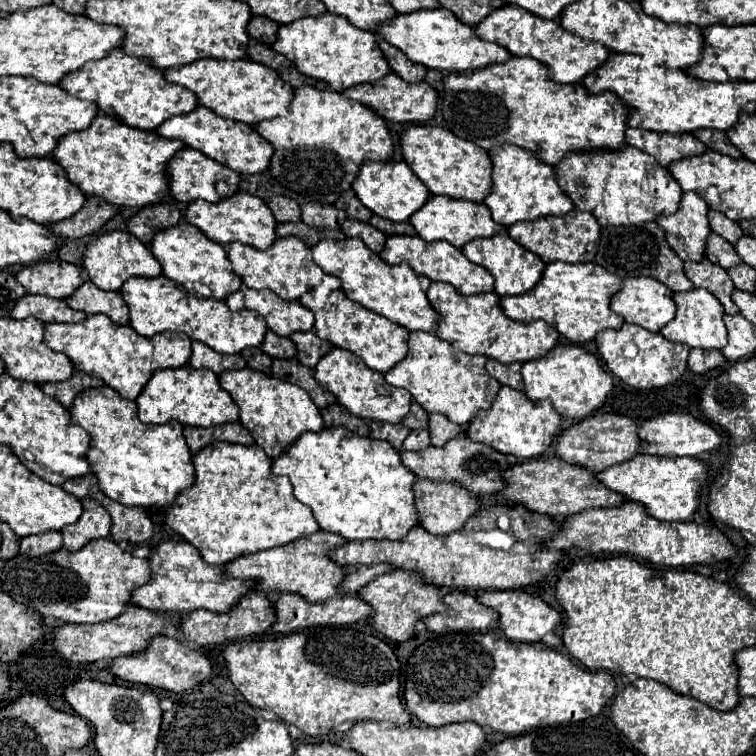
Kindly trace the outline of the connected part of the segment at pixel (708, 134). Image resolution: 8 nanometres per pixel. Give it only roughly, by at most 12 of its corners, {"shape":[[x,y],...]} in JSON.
{"shape":[[696,130],[700,142],[726,156],[744,158],[720,130]]}

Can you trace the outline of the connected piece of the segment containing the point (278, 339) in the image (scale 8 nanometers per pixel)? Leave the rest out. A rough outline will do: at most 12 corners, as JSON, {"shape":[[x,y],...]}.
{"shape":[[266,332],[260,346],[270,358],[296,358],[290,338]]}

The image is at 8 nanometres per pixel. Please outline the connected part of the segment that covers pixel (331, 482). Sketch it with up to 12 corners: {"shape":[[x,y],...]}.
{"shape":[[304,432],[272,462],[320,528],[400,540],[418,526],[390,442]]}

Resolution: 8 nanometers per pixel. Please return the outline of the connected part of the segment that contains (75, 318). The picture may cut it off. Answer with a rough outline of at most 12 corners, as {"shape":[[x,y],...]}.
{"shape":[[26,294],[10,312],[24,320],[82,322],[86,314],[66,300]]}

